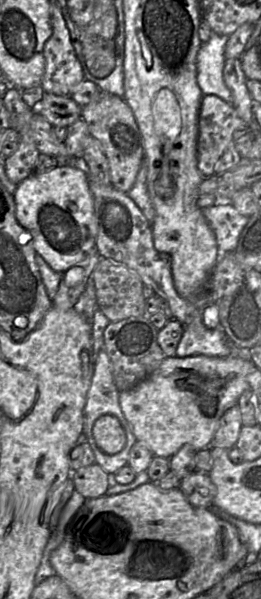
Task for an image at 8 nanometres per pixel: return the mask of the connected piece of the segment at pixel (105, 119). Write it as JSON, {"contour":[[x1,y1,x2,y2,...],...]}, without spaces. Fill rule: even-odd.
{"contour":[[101,91,97,98,82,107,81,118,87,123,90,134,102,145,110,164,111,184,127,193,144,162,143,137,131,107,123,97]]}

